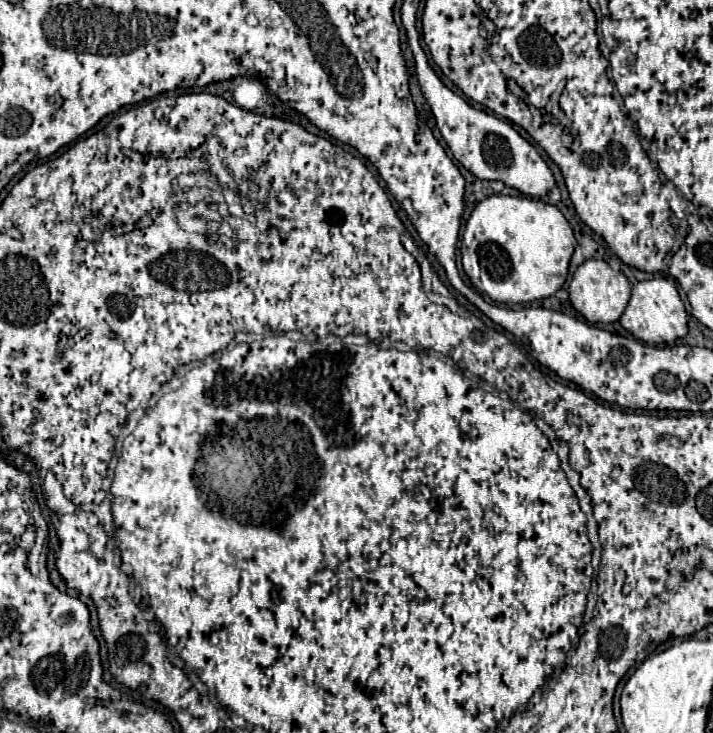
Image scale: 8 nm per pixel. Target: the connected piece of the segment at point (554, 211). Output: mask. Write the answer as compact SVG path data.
M493 194L479 202L467 220L461 240L463 270L469 276L471 284L477 288L477 292L489 296L493 302L527 304L553 296L565 284L575 244L577 240L573 236L573 230L559 208L527 196Z

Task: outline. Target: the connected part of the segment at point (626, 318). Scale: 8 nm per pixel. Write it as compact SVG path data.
M653 278L637 282L633 286L633 294L619 322L627 332L631 332L637 340L645 344L673 344L675 340L683 338L689 332L685 306L681 302L675 282L669 278Z

